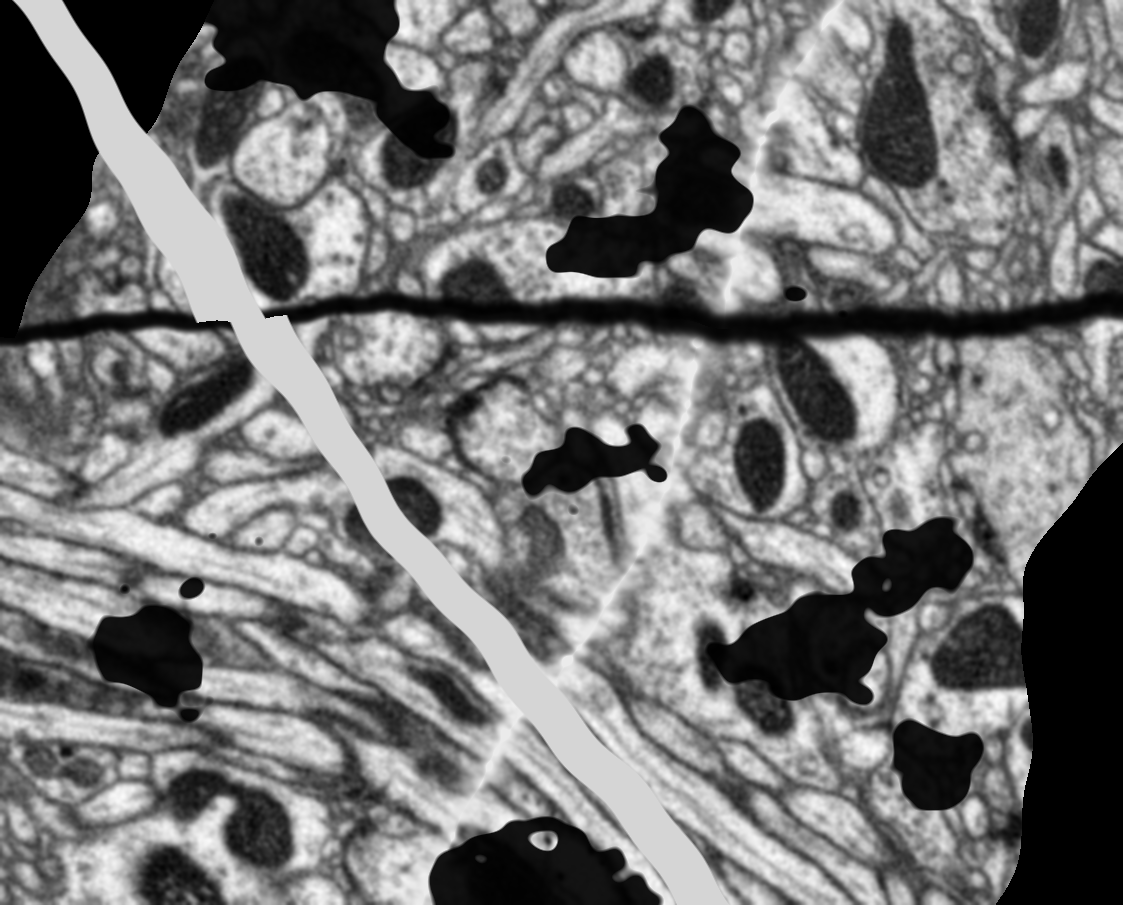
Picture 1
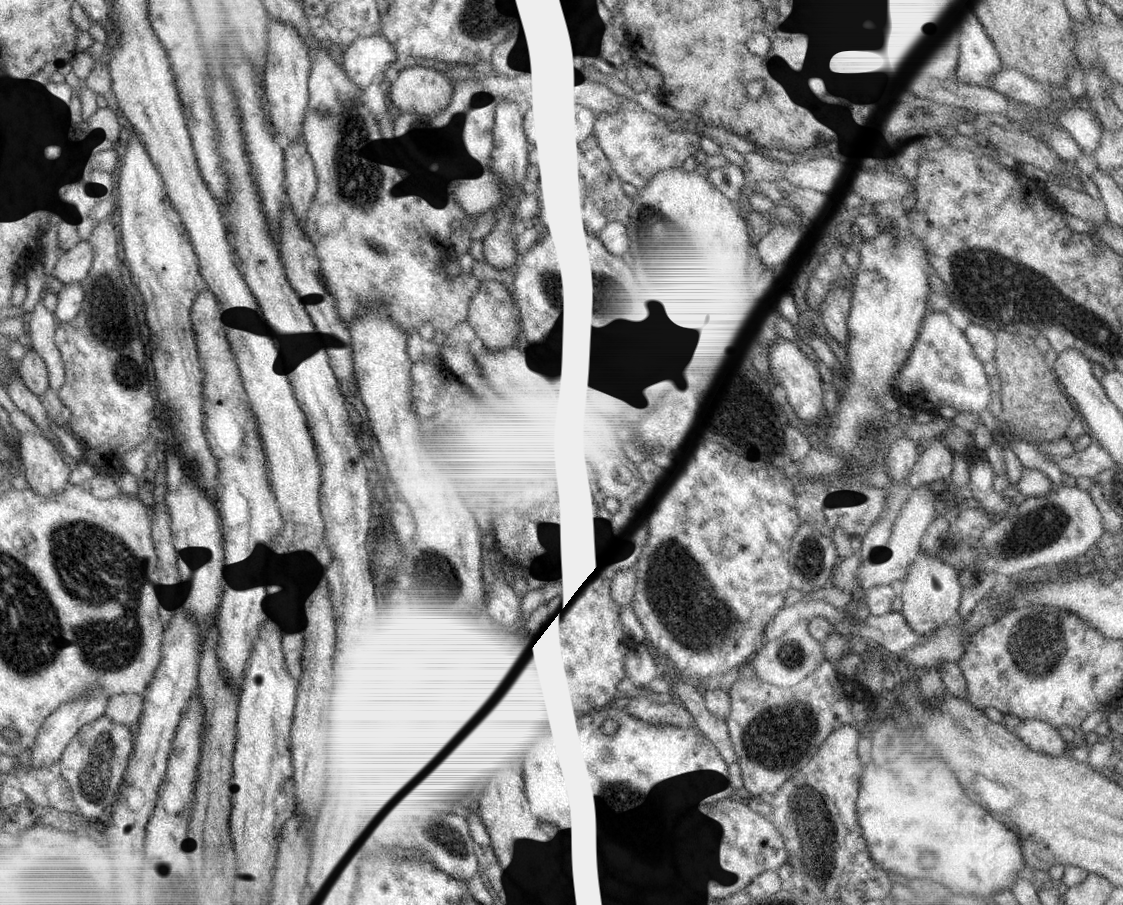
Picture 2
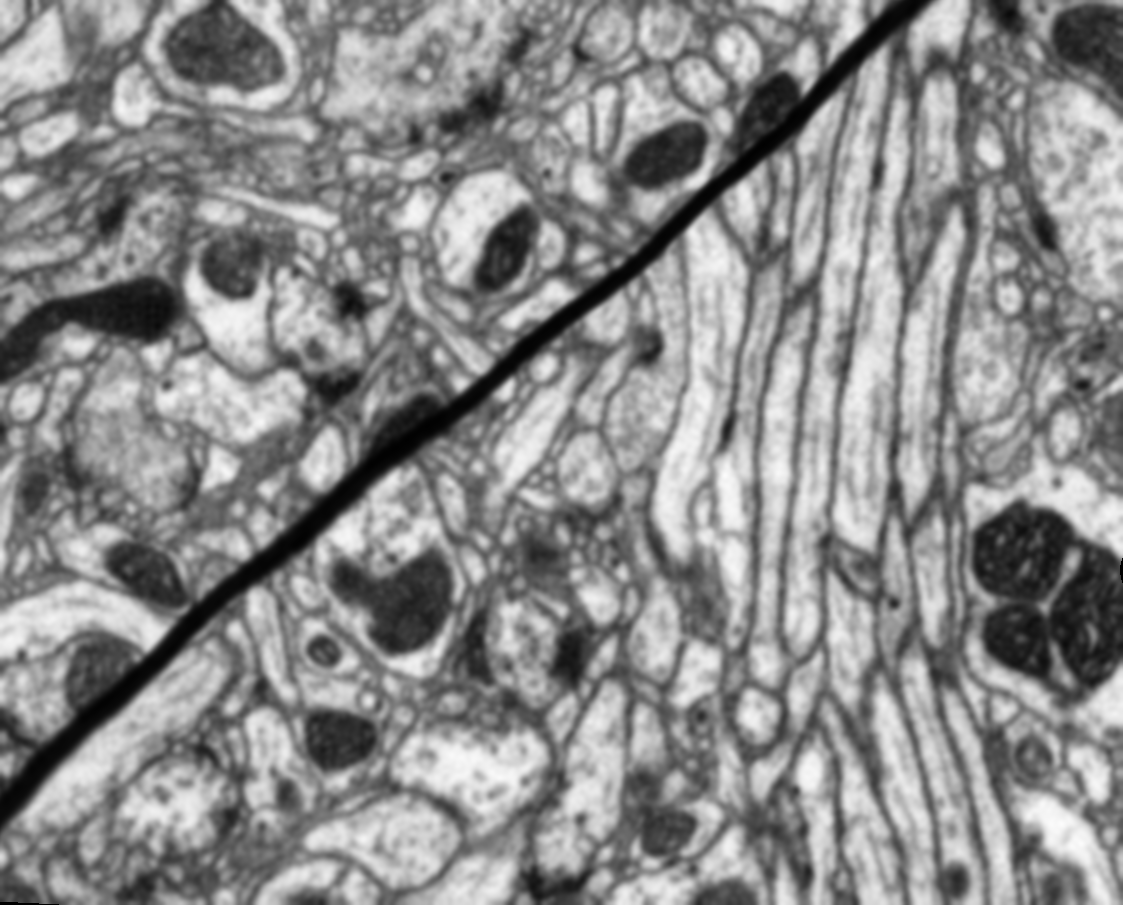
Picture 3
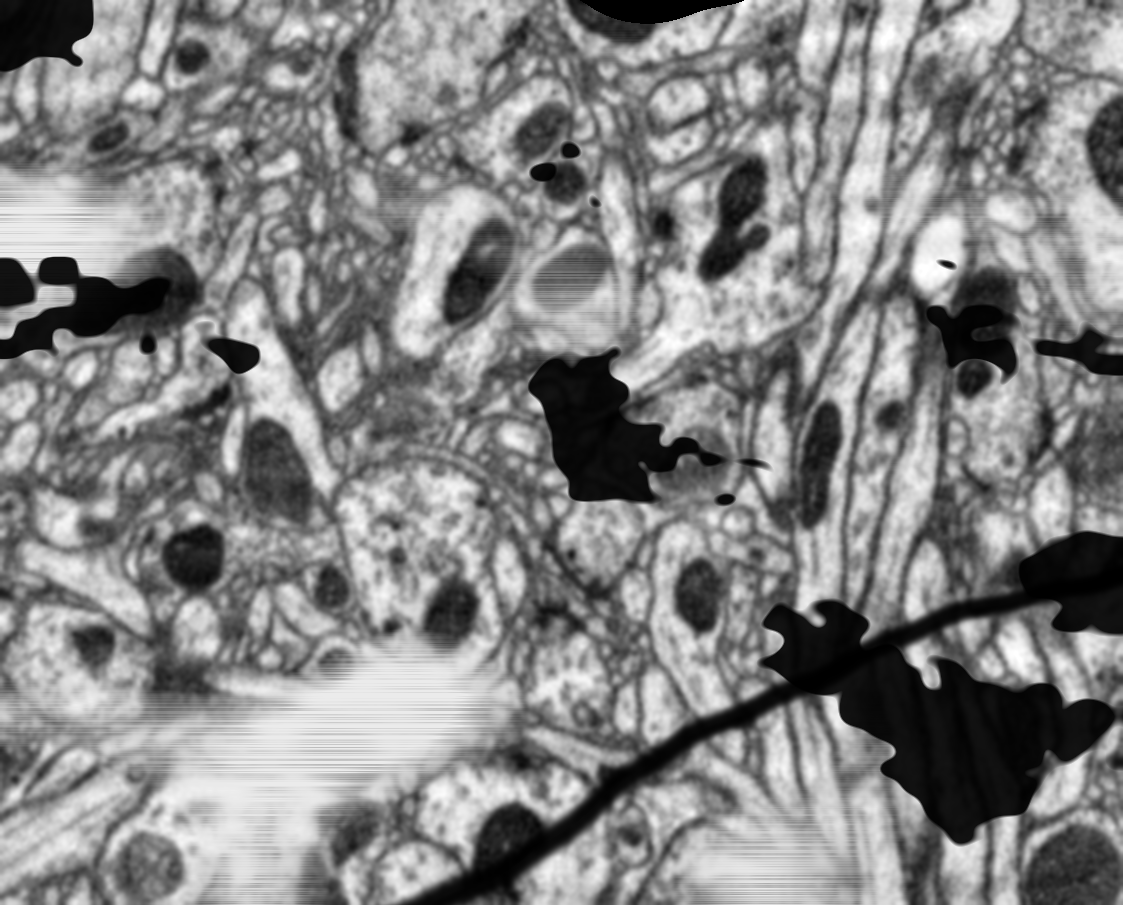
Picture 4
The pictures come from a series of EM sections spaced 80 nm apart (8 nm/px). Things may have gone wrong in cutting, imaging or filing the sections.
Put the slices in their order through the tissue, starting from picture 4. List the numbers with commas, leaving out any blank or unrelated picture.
4, 1, 2, 3

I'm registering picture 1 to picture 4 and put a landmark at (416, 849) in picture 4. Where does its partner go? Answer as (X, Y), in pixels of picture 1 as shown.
(316, 172)

